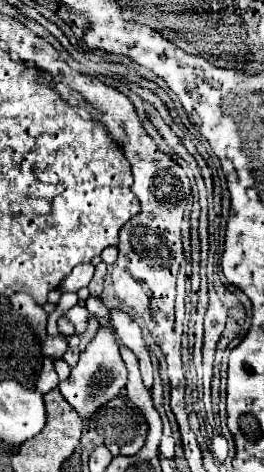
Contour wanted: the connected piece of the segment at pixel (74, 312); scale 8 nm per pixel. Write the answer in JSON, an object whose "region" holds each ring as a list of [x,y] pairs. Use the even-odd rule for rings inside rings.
{"region":[[[75,305],[75,307],[71,307],[71,309],[65,313],[65,317],[75,325],[77,333],[83,335],[83,331],[85,331],[85,327],[87,327],[87,309],[81,307],[81,305]]]}

